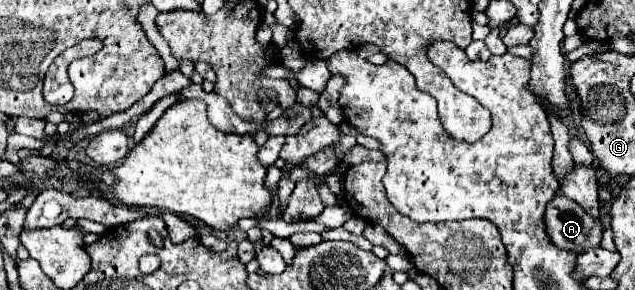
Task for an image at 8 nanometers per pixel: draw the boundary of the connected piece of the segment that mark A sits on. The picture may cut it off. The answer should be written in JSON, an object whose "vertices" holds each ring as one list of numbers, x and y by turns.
{"vertices":[[558,194,548,202,544,224,546,234,560,250,584,254,600,246,598,234,602,238,602,228,596,228,596,222,564,194]]}

